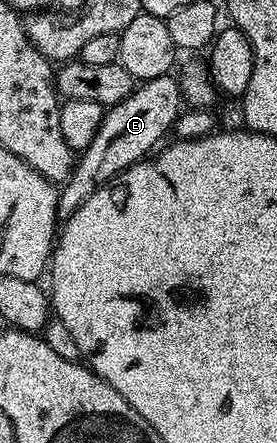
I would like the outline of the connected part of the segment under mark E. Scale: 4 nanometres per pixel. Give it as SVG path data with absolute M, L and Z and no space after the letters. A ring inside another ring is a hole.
M172 75L138 83L133 92L123 98L123 102L108 105L95 138L91 138L91 146L76 157L72 172L60 185L57 194L58 221L71 218L71 214L75 214L75 210L91 198L99 186L146 159L166 139L164 136L171 132L182 111L181 86Z

